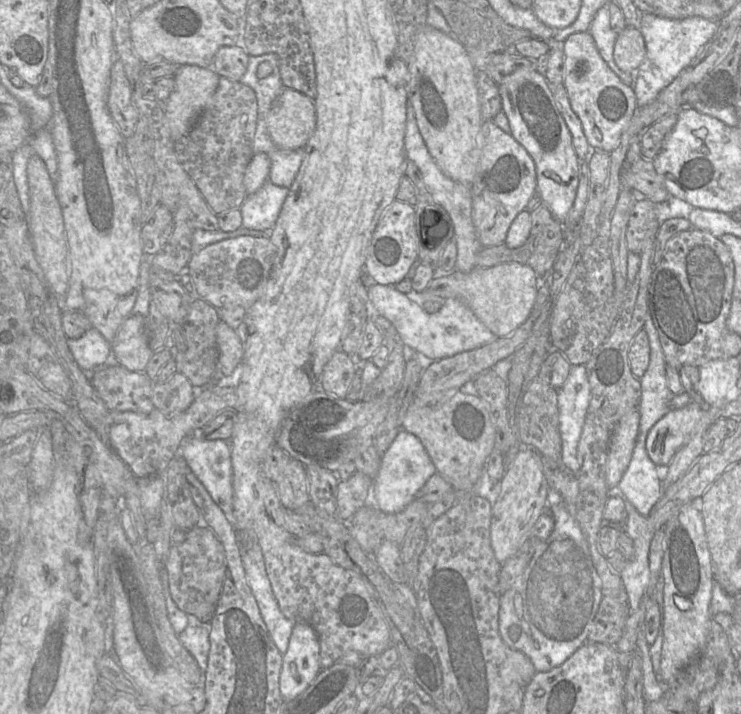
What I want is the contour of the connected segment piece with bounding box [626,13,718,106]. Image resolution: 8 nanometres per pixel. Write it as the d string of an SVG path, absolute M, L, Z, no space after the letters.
M641 13L639 30L645 40L646 54L635 71L626 71L633 73L632 88L637 105L644 106L653 101L659 92L690 64L717 29L717 21L702 17L669 19L654 14Z

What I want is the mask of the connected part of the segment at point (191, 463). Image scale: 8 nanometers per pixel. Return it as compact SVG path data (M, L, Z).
M187 437L181 445L179 454L232 524L233 485L230 444L222 439Z

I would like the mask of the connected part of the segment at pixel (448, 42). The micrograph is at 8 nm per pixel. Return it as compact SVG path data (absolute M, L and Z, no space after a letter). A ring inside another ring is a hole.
M428 25L416 36L409 69L408 97L425 145L440 170L453 181L470 186L480 157L483 122L476 69L464 47L453 36Z

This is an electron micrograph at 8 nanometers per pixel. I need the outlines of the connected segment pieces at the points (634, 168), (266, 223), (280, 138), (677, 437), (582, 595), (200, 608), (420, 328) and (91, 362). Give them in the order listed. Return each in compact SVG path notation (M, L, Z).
M639 158L627 169L621 169L621 189L631 189L639 196L645 196L654 203L662 202L671 196L662 179L655 171L652 159Z
M266 181L258 191L248 194L240 207L242 227L250 230L272 230L288 193L289 188Z
M284 88L272 103L266 124L279 148L305 149L316 128L314 101L300 91Z
M694 400L683 408L670 409L649 430L646 450L653 463L666 468L676 452L689 439L705 404Z
M562 504L547 505L554 519L550 536L535 550L523 572L500 599L499 632L512 649L524 653L537 673L562 665L588 642L602 594L584 534Z
M193 527L182 543L173 544L164 562L170 595L178 608L197 618L213 615L224 574L225 553L222 543L208 527Z
M376 283L369 287L368 297L377 313L395 326L404 346L429 359L440 360L475 350L497 339L463 302L455 298L444 299L441 308L436 313L429 314L406 294L396 290L394 285Z
M93 327L78 339L67 339L67 345L79 367L87 373L112 360L112 344Z

